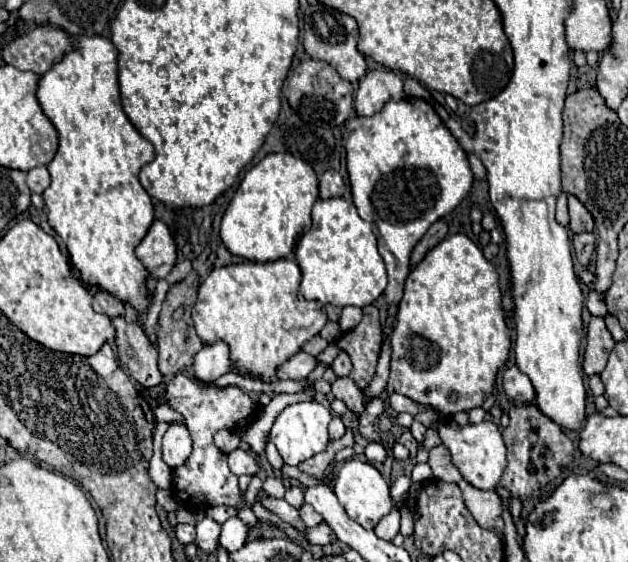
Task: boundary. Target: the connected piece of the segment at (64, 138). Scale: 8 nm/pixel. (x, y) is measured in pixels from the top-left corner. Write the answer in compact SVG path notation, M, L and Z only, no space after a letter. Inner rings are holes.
M99 35L71 37L71 43L73 49L65 53L45 75L41 75L37 83L37 101L59 133L59 149L47 165L51 185L43 193L49 225L65 241L73 267L79 269L87 283L99 285L121 301L129 301L139 311L147 311L147 271L135 257L135 245L145 237L149 225L153 223L153 205L137 175L139 169L155 157L153 145L123 113L117 77L117 49L113 43Z

